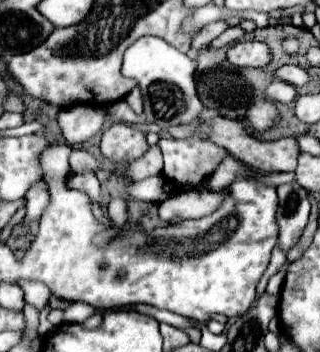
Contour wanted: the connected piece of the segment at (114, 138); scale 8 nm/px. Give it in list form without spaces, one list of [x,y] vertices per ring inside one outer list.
[[[113,123],[103,132],[100,149],[105,158],[122,164],[141,158],[149,145],[146,136],[131,125]]]

